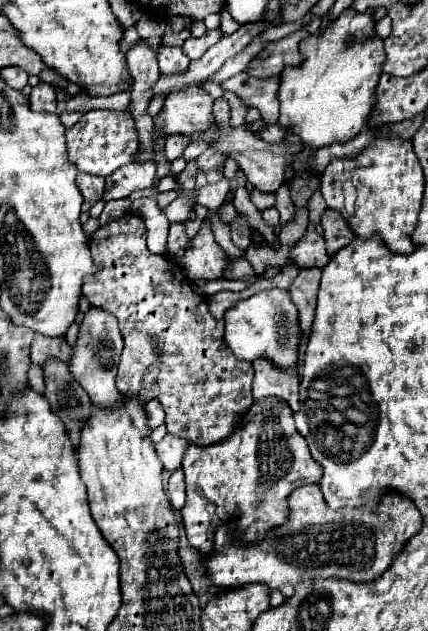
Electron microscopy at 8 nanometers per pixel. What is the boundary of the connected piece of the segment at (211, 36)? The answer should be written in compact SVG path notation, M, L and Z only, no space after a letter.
M215 28L215 30L207 30L207 34L205 36L201 36L201 38L187 38L185 40L185 44L183 44L183 52L193 60L193 58L201 58L205 52L207 52L207 48L211 48L213 44L217 44L217 40L221 40L223 38L223 32L221 32L221 28Z

